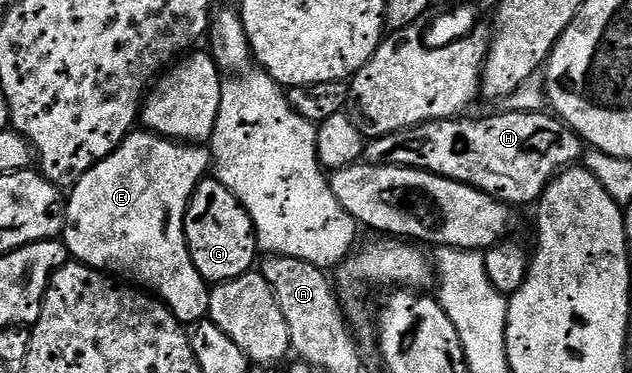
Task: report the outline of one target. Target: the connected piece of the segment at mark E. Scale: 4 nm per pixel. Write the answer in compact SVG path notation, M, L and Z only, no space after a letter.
M131 132L127 134L126 139L117 146L114 151L104 160L100 160L92 169L90 169L83 178L74 183L68 194L66 204L66 229L64 231L64 245L68 251L69 257L75 262L82 262L85 266L90 266L94 270L101 270L111 276L117 276L122 280L129 280L135 287L141 288L151 295L157 296L166 303L172 313L178 317L178 321L183 324L193 324L203 321L210 313L210 292L211 287L196 272L196 264L192 264L190 249L186 243L186 209L190 203L190 197L198 183L207 177L208 171L212 166L212 159L209 149L202 144L179 144L168 138L160 138L156 134L149 132Z

